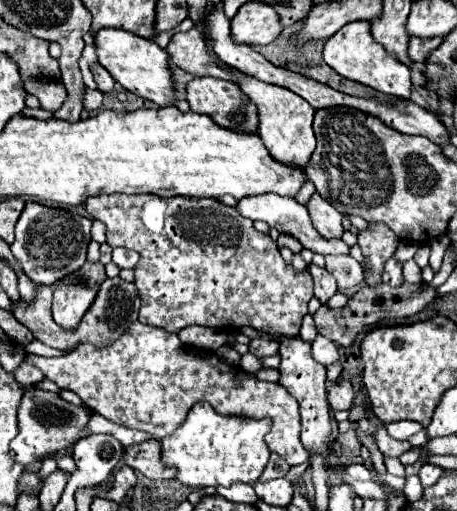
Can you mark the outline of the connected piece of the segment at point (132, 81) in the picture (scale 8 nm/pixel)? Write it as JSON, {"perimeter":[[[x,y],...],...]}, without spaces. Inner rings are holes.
{"perimeter":[[[101,30],[95,36],[95,46],[99,64],[107,68],[115,82],[119,82],[125,90],[157,104],[159,108],[171,106],[175,102],[175,82],[169,66],[169,56],[163,48],[157,46],[155,40],[139,38],[125,30]]]}

